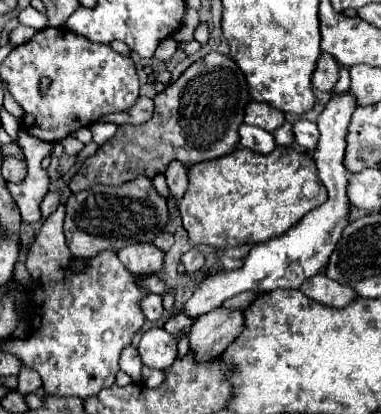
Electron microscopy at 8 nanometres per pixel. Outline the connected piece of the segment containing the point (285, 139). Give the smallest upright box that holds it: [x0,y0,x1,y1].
[272,122,292,146]

